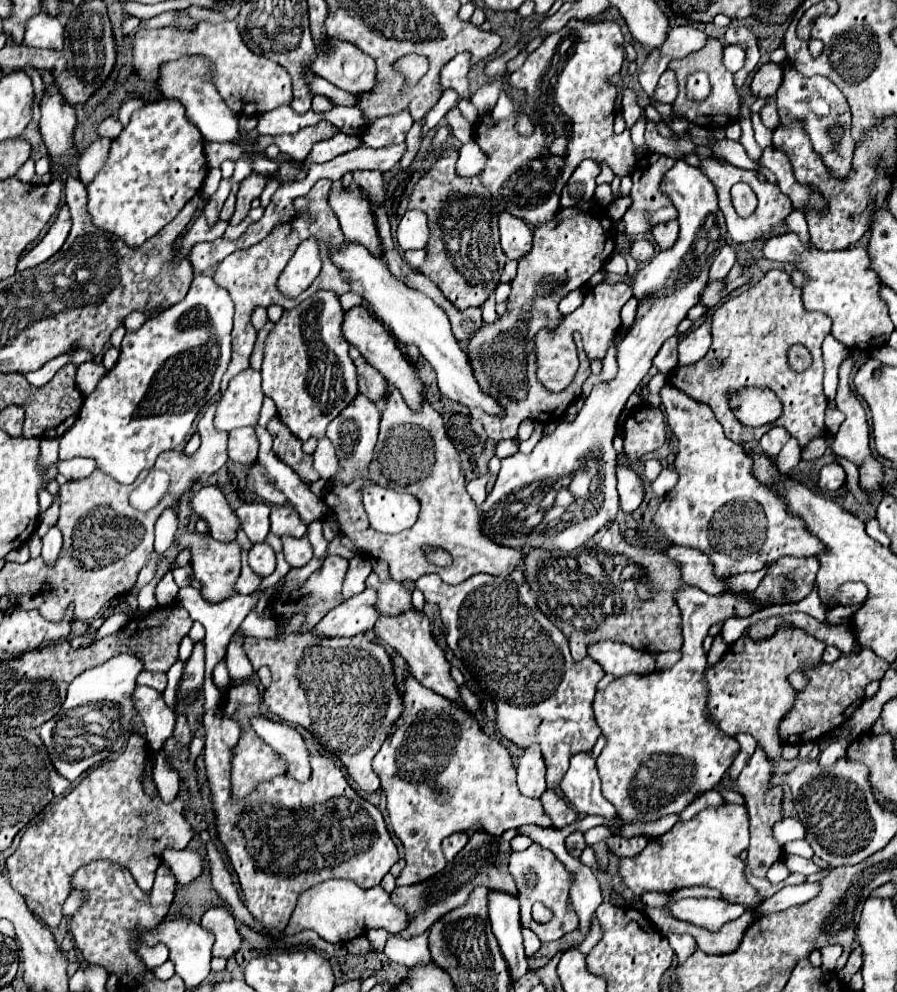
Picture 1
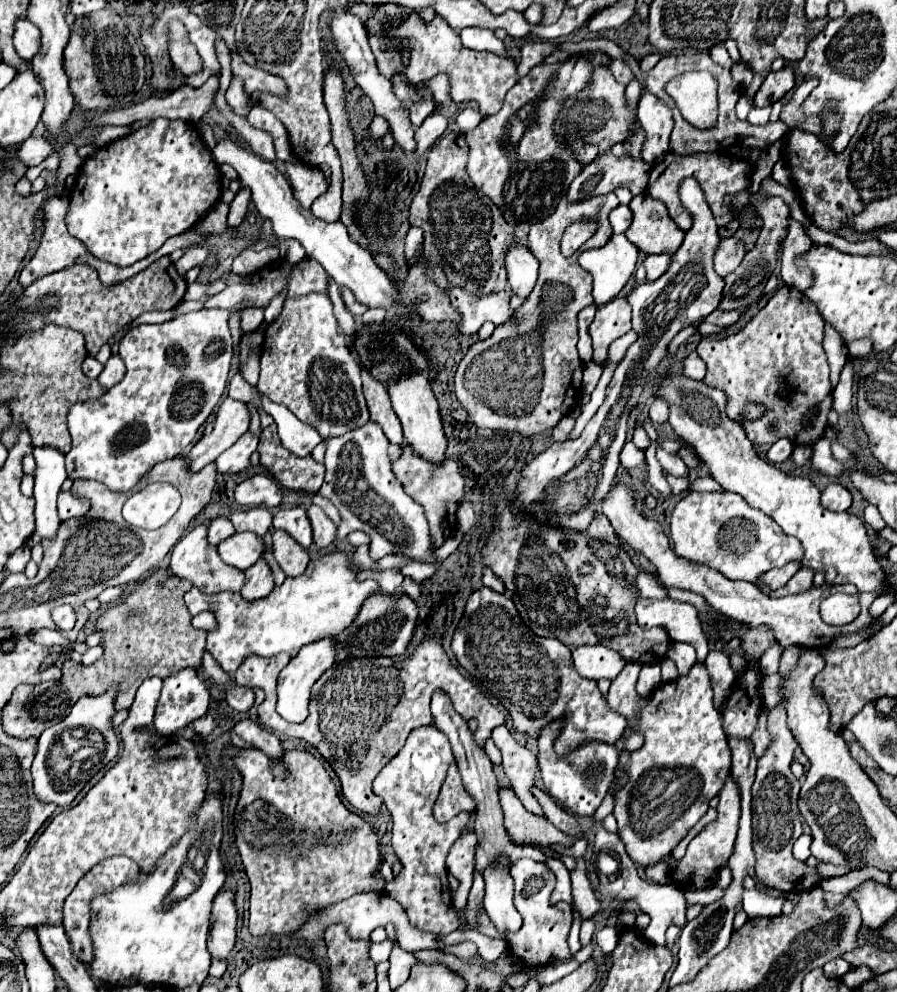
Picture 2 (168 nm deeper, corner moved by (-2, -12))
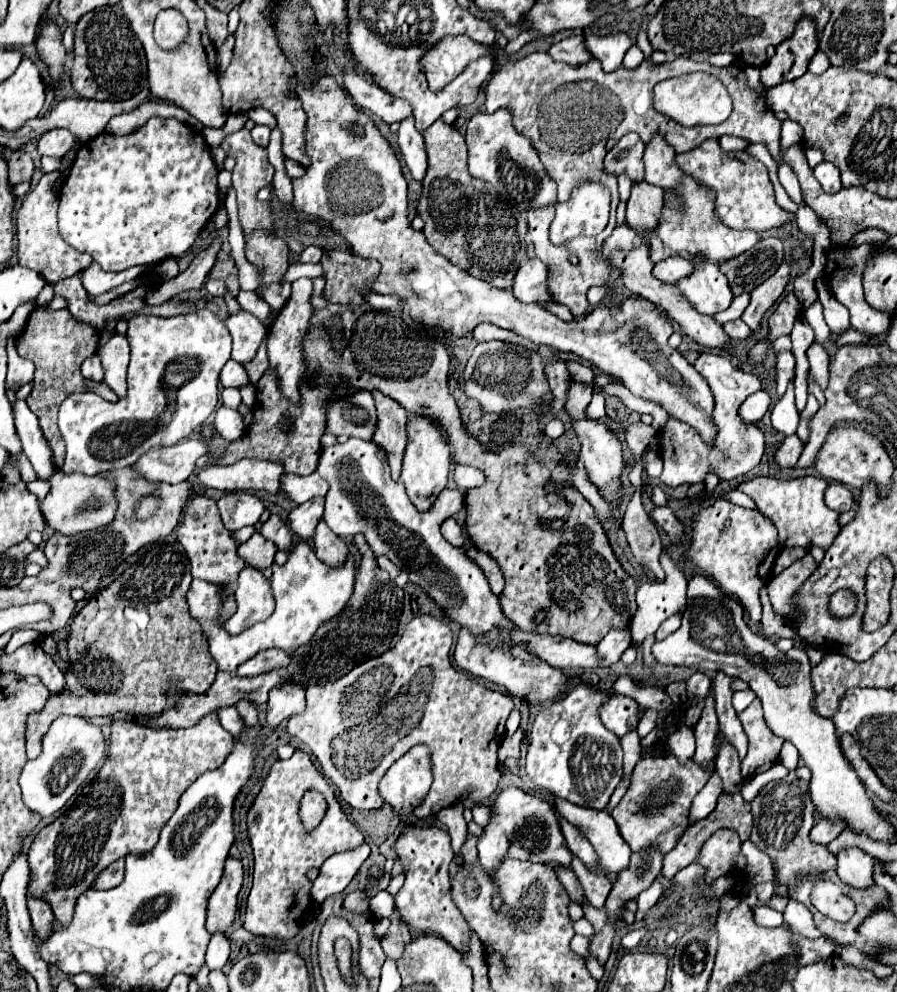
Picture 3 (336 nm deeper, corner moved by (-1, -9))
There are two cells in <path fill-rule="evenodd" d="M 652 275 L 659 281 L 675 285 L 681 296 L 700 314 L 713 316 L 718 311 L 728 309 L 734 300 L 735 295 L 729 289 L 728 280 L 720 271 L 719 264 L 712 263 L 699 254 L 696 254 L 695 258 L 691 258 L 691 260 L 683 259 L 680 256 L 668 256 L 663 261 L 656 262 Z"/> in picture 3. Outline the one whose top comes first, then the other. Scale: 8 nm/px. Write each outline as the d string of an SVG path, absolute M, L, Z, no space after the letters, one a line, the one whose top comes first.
M699 254L691 258L691 262L691 275L675 283L681 296L700 314L713 316L718 311L728 309L735 295L729 289L728 280L720 271L719 264L712 263Z
M668 256L663 261L658 261L652 269L652 275L655 279L675 285L676 281L691 275L693 264L689 259L683 259L680 256Z

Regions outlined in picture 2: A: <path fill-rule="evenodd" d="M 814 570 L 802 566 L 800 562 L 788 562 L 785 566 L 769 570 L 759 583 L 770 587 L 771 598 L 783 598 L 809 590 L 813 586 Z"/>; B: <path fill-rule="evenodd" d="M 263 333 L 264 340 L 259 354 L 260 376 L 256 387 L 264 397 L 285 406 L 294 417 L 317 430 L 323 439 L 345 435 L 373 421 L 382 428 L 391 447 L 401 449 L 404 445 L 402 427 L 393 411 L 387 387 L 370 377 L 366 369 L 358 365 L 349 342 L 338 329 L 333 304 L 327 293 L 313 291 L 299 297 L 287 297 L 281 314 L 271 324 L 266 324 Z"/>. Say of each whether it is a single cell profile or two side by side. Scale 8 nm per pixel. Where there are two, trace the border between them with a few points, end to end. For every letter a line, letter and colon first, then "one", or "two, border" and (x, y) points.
A: two, border (801, 565), (787, 581), (770, 591)
B: two, border (362, 369), (360, 371), (361, 390), (368, 408), (370, 420)

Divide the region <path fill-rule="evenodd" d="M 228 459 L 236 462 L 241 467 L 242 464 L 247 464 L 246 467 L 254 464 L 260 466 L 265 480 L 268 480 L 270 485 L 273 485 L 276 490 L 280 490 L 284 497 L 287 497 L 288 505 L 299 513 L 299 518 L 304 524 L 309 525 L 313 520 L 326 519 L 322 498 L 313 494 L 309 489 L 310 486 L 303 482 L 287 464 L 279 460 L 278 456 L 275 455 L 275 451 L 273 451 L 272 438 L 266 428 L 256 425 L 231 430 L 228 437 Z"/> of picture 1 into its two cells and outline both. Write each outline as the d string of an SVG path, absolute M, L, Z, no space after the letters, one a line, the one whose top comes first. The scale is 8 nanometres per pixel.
M259 425L254 426L254 430L260 442L255 464L261 467L265 480L287 497L288 505L299 513L304 524L326 519L322 498L313 494L310 486L275 455L269 431Z
M241 427L229 432L228 459L239 464L247 464L246 467L256 463L260 442L258 441L254 427Z

